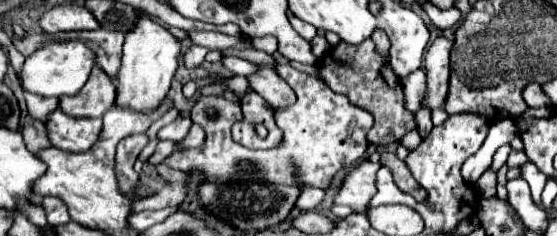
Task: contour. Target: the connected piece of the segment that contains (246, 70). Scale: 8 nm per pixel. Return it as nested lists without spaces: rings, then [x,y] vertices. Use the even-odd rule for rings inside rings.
[[[226,56],[222,58],[222,64],[234,72],[234,74],[240,74],[240,76],[252,76],[254,72],[258,72],[258,66],[256,64],[248,64],[248,60],[242,60],[242,58],[236,58],[236,56]]]

